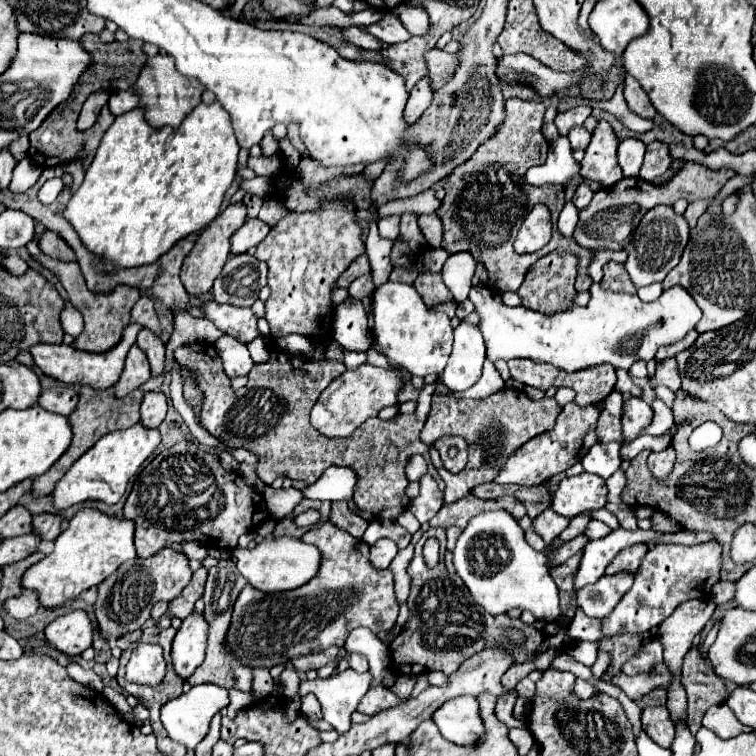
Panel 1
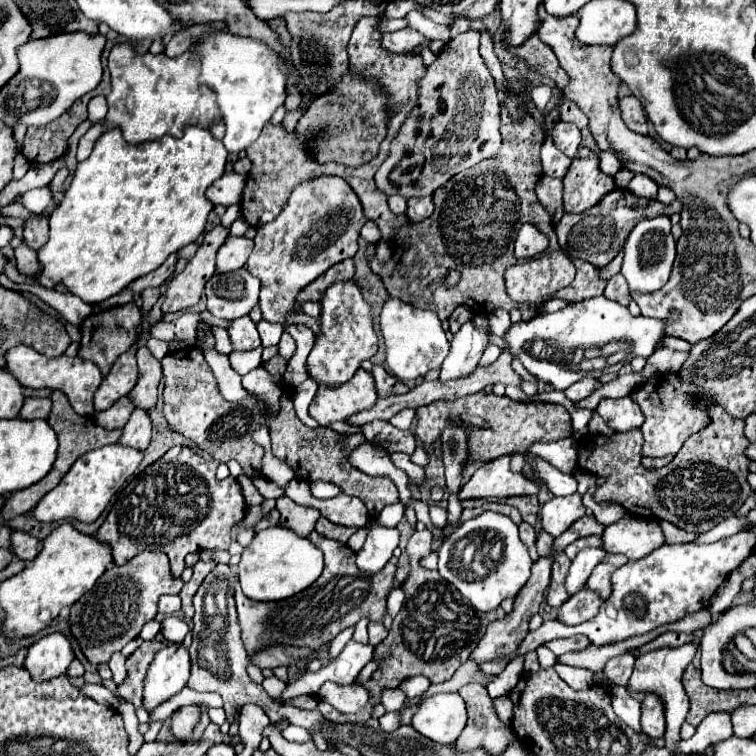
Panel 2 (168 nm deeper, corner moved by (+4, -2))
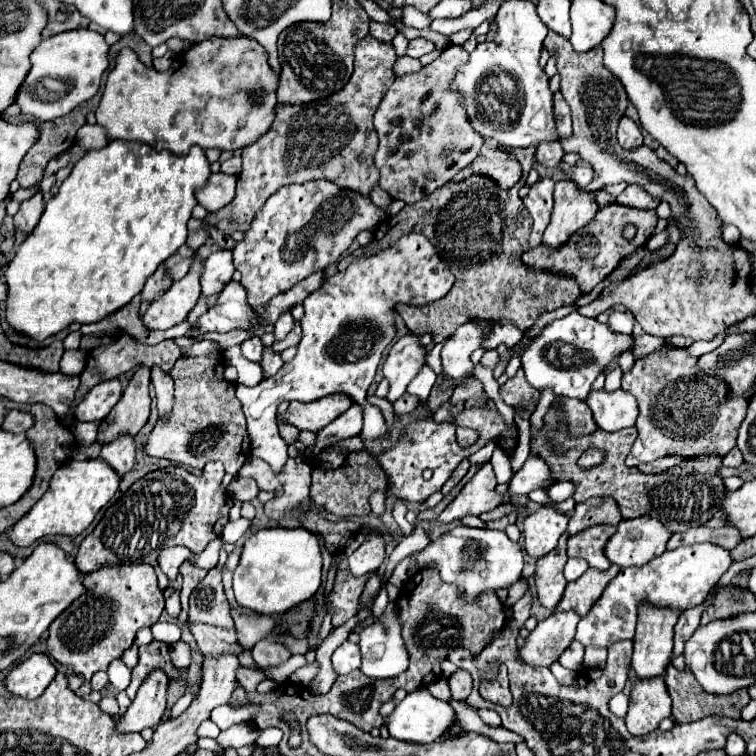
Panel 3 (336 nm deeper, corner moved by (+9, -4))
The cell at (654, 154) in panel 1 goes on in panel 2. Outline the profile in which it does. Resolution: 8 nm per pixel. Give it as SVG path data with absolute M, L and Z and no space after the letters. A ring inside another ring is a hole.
M643 174L633 176L633 180L629 182L627 188L629 188L633 194L637 194L639 198L651 198L651 200L657 198L657 184L655 184L649 176L643 176Z

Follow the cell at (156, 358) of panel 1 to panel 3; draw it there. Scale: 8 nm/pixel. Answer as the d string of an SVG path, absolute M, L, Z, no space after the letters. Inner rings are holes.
M140 366L128 388L124 390L120 402L112 408L108 418L100 424L98 442L110 442L118 434L136 436L150 416L150 368Z

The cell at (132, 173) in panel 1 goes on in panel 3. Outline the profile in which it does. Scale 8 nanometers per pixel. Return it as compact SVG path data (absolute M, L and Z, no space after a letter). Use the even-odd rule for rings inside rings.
M110 140L104 148L100 150L90 150L84 154L84 158L80 158L76 162L76 166L72 168L70 176L62 182L58 194L46 204L46 210L36 226L36 230L18 246L14 258L8 262L8 270L6 270L6 282L8 282L8 300L6 300L6 320L10 322L10 326L14 326L18 332L36 338L36 340L44 340L60 330L64 330L68 324L72 322L80 322L80 324L90 324L90 322L98 322L104 316L112 314L114 310L126 306L144 286L146 278L152 276L156 272L156 268L160 266L160 262L164 262L168 256L172 256L184 242L188 236L188 220L192 216L192 208L198 204L194 192L202 186L206 186L208 176L210 176L210 162L204 154L204 150L200 150L198 146L192 146L190 152L186 156L176 156L168 150L160 150L156 152L152 146L148 144L138 144L138 142L124 142L124 140Z

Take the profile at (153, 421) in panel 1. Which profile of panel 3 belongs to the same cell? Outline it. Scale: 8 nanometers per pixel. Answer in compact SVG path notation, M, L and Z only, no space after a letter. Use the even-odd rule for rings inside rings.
M120 434L116 440L112 440L110 444L106 444L100 452L100 458L106 460L108 464L112 464L112 468L116 468L116 472L126 474L128 470L132 470L134 462L136 462L136 442L134 436L130 434Z

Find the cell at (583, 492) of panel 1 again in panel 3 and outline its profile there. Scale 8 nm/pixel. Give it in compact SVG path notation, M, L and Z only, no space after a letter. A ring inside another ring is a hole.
M542 506L524 520L524 546L526 552L534 558L548 554L556 548L560 536L566 532L570 516L562 514L550 506Z

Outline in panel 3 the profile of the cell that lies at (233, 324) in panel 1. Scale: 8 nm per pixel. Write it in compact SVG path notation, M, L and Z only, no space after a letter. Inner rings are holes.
M252 336L252 338L244 340L244 342L240 344L240 348L242 348L242 354L244 354L248 360L252 360L252 362L260 362L264 344L262 344L262 340L260 340L258 336Z

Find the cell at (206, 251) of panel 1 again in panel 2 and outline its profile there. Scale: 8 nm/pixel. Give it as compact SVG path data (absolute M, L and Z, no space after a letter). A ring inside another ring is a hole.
M215 226L211 232L205 234L203 244L199 246L197 254L189 260L187 268L167 284L165 302L161 304L163 314L179 312L199 302L207 280L215 274L215 256L219 246L225 242L227 234L229 230L225 230L223 226Z

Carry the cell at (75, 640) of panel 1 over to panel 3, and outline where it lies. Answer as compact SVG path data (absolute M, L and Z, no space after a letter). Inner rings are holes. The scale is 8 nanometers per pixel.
M32 654L28 660L20 662L8 672L6 686L10 694L34 700L46 690L56 672L58 670L48 654Z

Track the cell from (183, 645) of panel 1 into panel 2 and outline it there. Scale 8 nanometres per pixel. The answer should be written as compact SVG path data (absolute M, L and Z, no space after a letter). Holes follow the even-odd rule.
M183 644L163 648L149 664L143 690L143 708L153 712L159 704L181 692L187 686L189 668L189 650Z

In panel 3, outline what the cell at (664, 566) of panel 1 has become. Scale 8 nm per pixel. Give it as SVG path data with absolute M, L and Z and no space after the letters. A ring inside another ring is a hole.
M702 542L692 546L680 546L676 550L666 550L664 554L656 556L656 560L650 560L640 568L622 568L618 576L608 582L592 610L578 622L576 640L584 646L608 648L618 640L634 638L638 610L642 604L674 610L694 608L704 602L708 592L718 584L718 580L722 578L722 574L726 574L732 562L734 560L730 556L730 550L712 542Z

